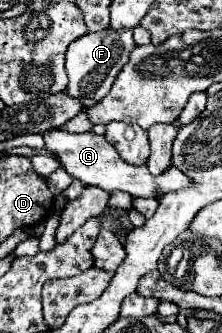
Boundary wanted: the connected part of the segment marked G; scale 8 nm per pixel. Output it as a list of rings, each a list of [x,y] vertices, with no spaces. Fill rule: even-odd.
[[[49,130],[43,134],[45,138],[45,150],[49,154],[55,156],[55,160],[59,162],[59,166],[73,178],[77,178],[83,186],[97,186],[103,188],[107,192],[113,190],[121,190],[131,194],[133,198],[155,198],[157,188],[167,194],[179,188],[185,188],[191,184],[191,180],[179,172],[177,168],[167,168],[165,174],[161,176],[153,176],[149,174],[147,166],[131,166],[127,164],[123,158],[119,158],[119,154],[115,152],[115,148],[107,142],[105,136],[97,136],[93,132],[85,132],[85,134],[73,134],[67,130]]]

